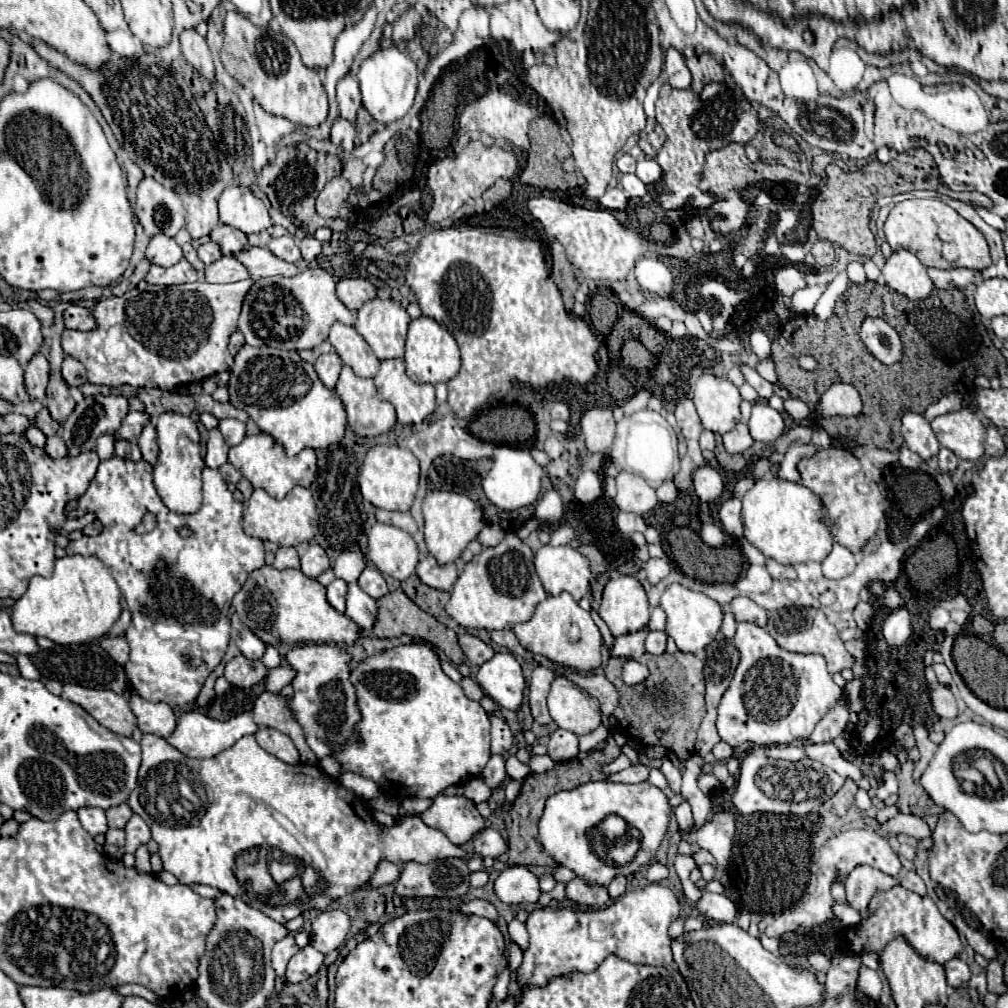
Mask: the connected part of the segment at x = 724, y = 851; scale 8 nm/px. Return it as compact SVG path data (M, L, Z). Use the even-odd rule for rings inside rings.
M715 813L697 833L691 831L683 835L683 839L687 839L689 843L699 843L701 849L707 849L717 859L719 869L723 869L729 863L733 837L735 837L733 813Z

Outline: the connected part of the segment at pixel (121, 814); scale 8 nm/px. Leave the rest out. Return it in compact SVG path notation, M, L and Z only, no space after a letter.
M127 803L123 805L115 805L111 809L107 809L107 821L109 821L109 827L117 827L117 829L123 829L129 821L129 817L133 815L131 807Z

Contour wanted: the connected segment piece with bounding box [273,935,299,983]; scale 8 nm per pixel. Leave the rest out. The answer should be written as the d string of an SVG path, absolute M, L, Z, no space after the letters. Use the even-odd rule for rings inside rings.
M287 935L285 939L281 939L275 947L273 947L273 969L277 973L277 977L287 983L287 977L285 977L285 971L287 971L287 963L289 959L299 951L299 947L295 945L293 941L293 935Z

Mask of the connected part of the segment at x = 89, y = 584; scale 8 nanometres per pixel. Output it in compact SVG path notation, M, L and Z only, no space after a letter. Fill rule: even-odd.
M65 555L55 561L51 577L33 577L29 589L11 607L13 627L19 633L47 637L59 645L87 643L109 633L121 615L121 591L109 569L97 557Z

